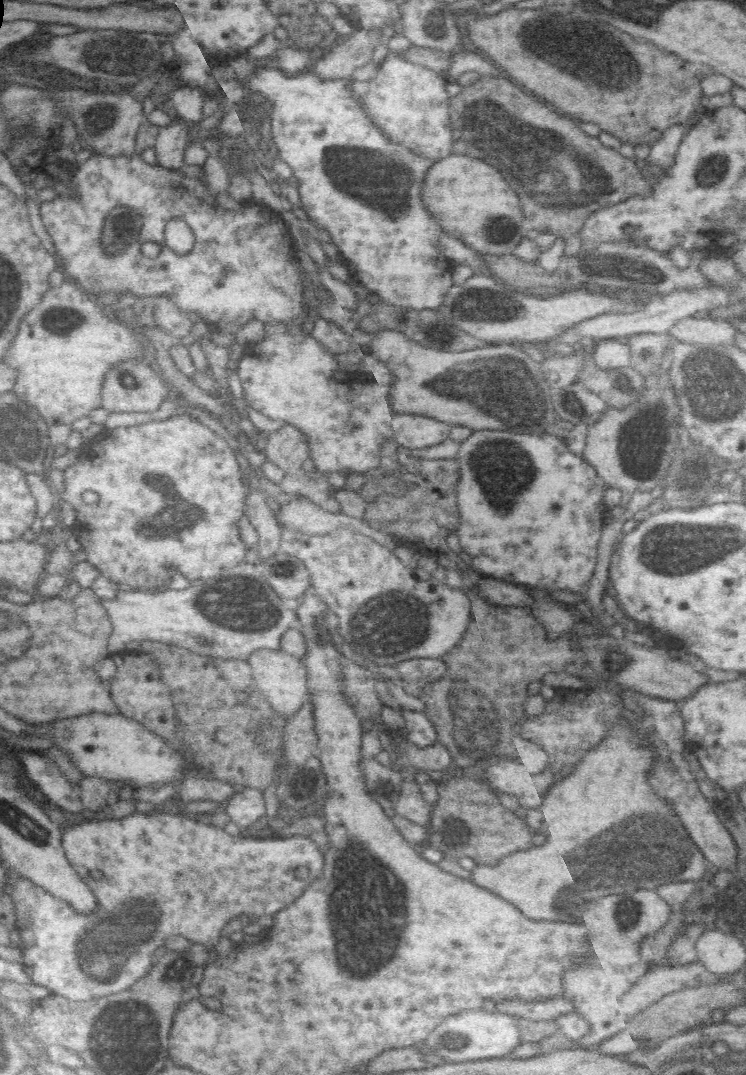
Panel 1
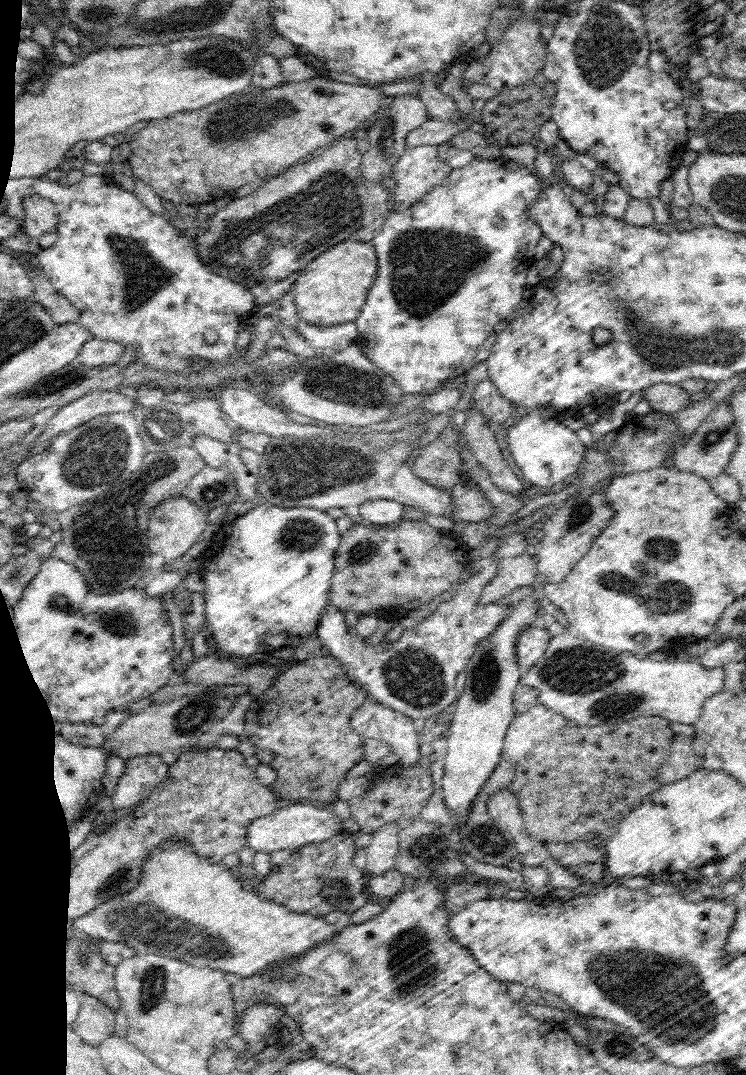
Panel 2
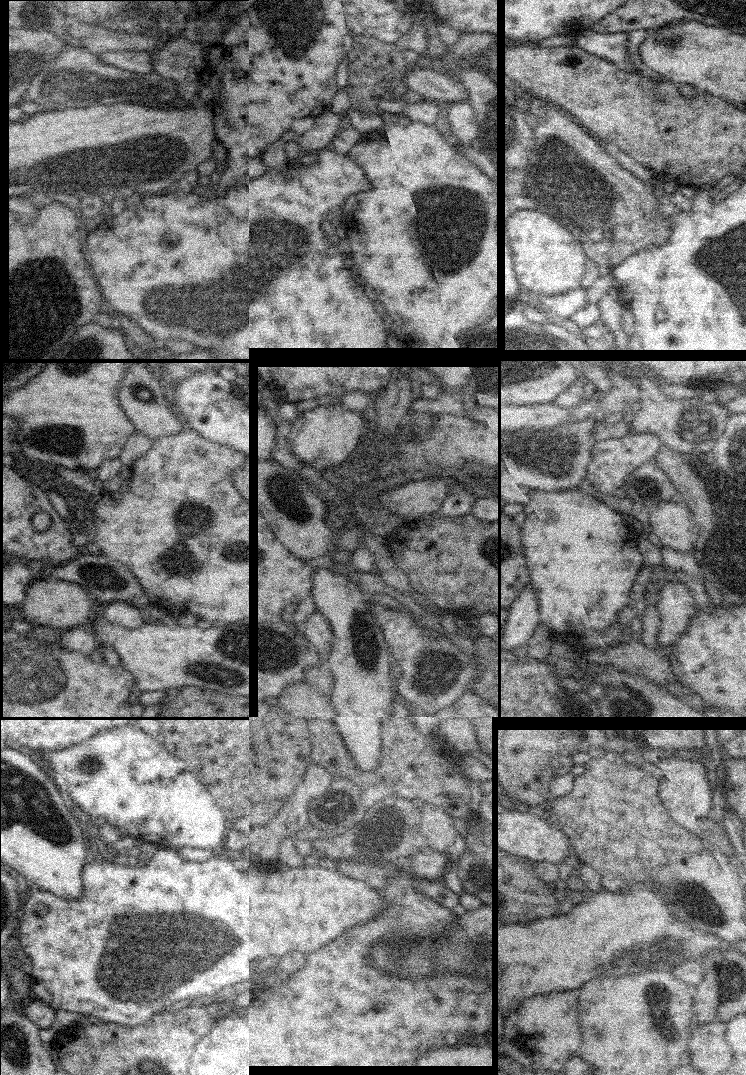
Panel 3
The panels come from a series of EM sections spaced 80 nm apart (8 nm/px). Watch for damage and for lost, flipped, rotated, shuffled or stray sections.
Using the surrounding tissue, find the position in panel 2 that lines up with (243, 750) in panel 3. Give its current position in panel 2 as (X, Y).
(590, 776)

